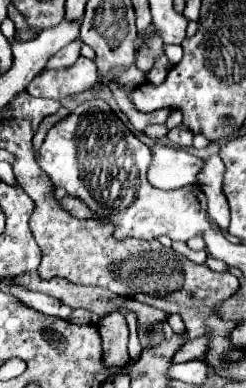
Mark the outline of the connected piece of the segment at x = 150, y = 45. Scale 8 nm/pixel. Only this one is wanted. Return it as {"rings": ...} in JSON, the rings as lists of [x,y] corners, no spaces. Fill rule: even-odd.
{"rings":[[[155,35],[155,37],[151,37],[151,41],[147,41],[147,43],[141,47],[141,51],[137,53],[135,65],[147,75],[159,55],[163,55],[163,39],[159,39],[159,35]]]}

